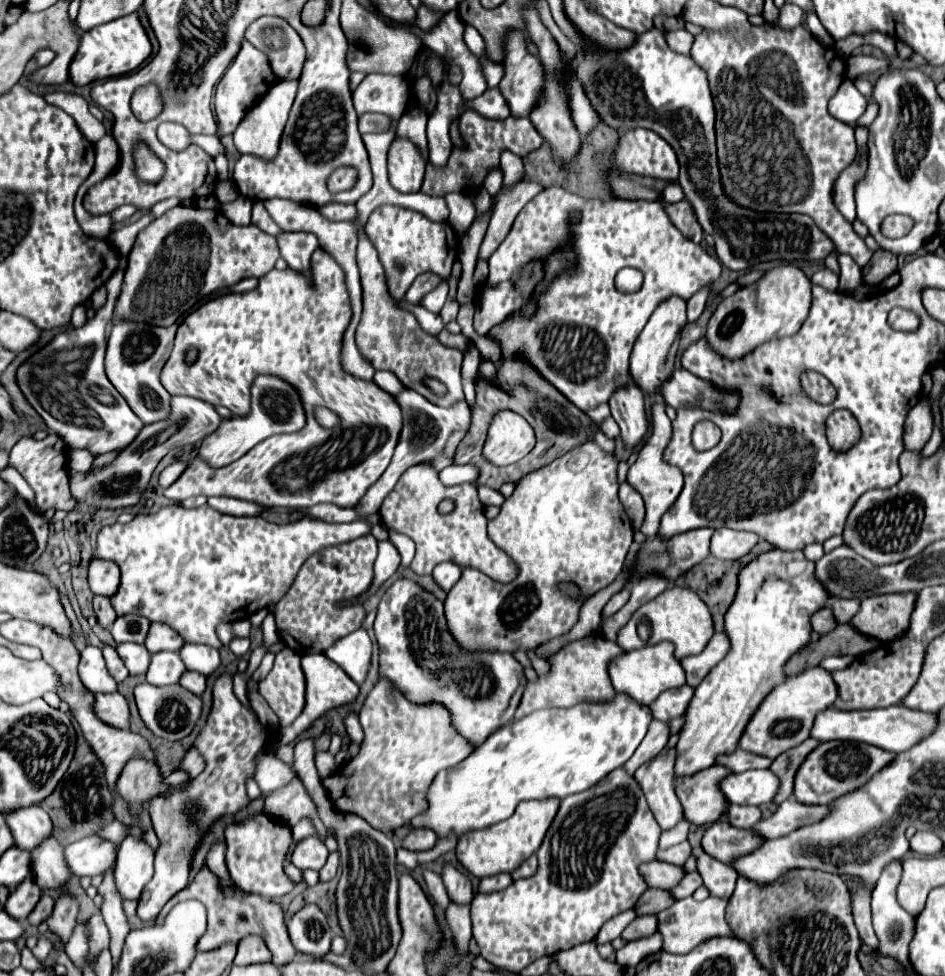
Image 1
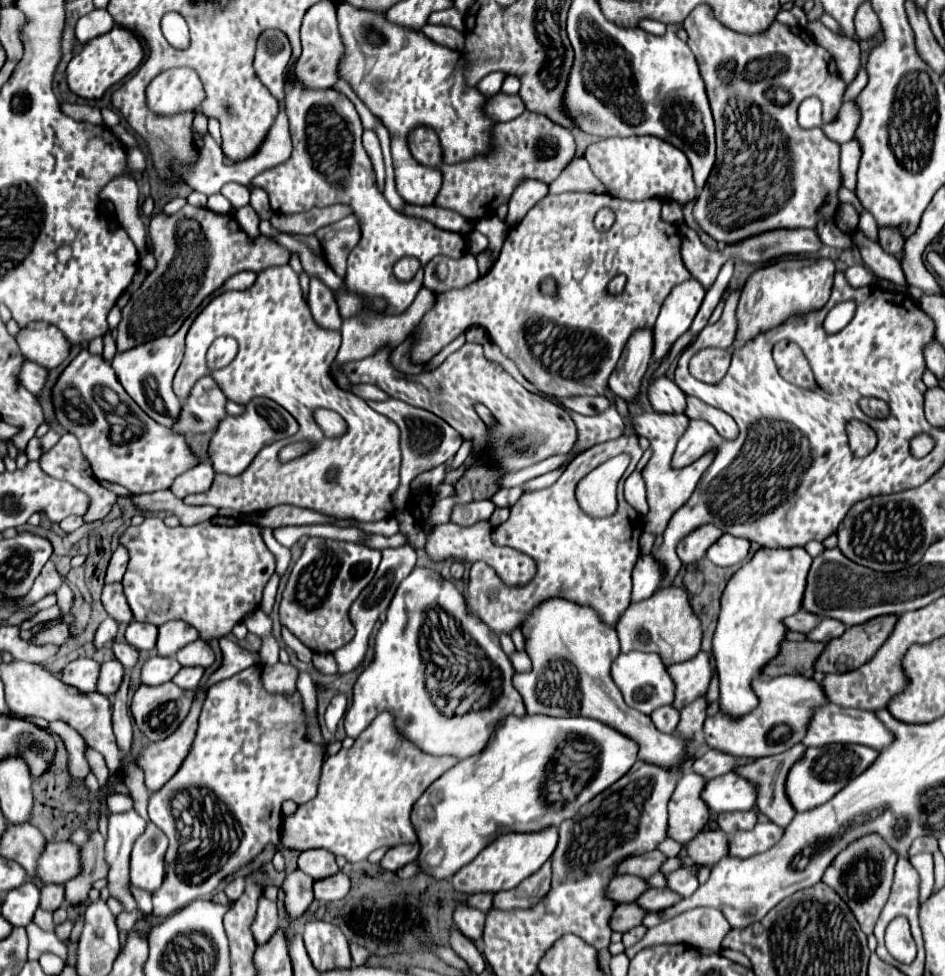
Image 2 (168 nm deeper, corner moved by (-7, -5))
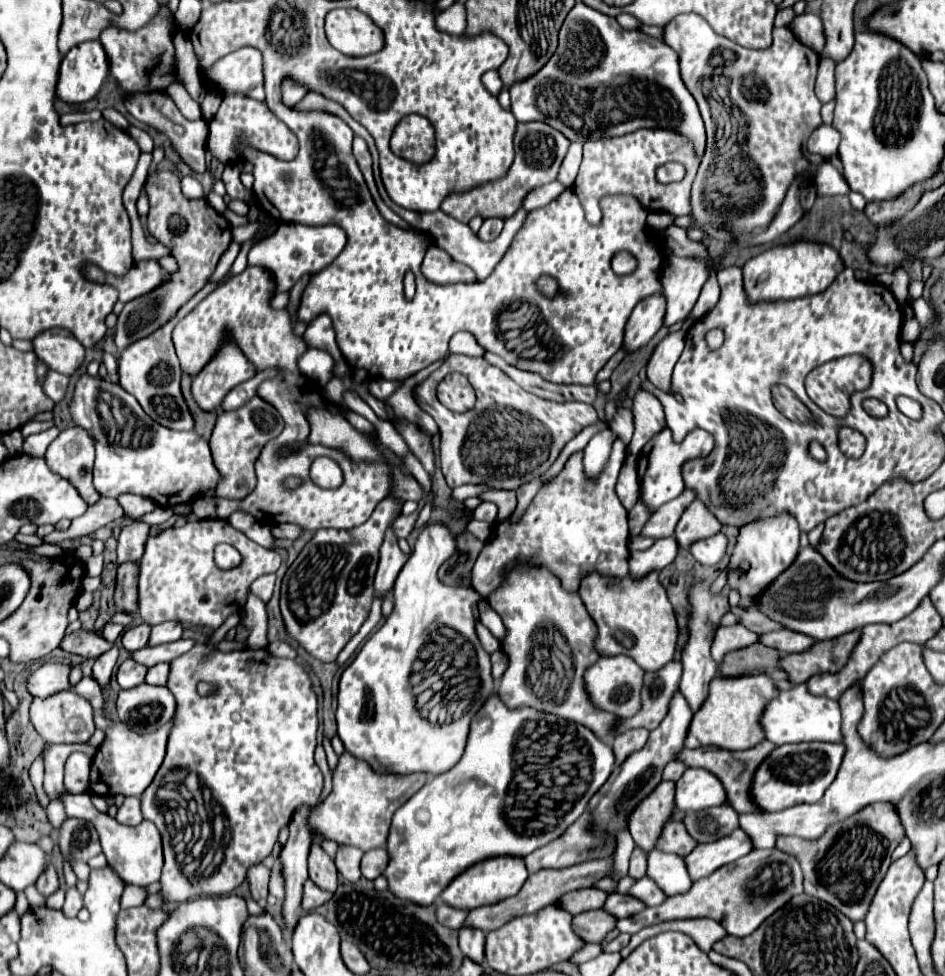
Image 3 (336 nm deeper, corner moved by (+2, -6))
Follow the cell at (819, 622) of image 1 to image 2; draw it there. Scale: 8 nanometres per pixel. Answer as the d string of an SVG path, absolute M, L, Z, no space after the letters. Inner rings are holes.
M803 609L799 613L795 613L795 615L791 615L791 617L785 619L787 629L799 631L799 633L809 633L817 623L819 623L819 619L817 617L811 617L811 613L807 613Z

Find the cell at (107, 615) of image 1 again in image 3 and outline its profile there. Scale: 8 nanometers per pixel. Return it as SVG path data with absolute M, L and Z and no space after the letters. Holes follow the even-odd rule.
M126 562L122 566L118 566L116 572L116 590L114 590L114 604L120 612L126 614L136 614L138 606L136 606L136 590L134 590L134 570L136 570L136 562Z

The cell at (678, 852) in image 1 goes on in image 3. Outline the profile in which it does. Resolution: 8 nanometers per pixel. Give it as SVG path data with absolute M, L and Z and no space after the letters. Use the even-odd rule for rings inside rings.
M612 854L606 856L606 858L588 860L588 862L582 862L582 864L576 864L576 866L568 866L568 868L560 868L560 870L538 870L538 872L534 872L534 874L528 876L526 884L522 886L522 890L516 896L510 896L510 898L506 898L502 902L490 904L490 906L480 906L480 908L470 910L470 914L468 914L468 918L466 918L464 924L472 926L472 928L480 928L484 932L496 930L498 926L504 926L512 918L518 918L518 916L524 916L524 914L540 910L542 906L546 906L546 904L562 898L562 894L566 894L566 892L594 886L598 880L602 880L606 876L610 878L612 872L614 872L614 856Z

